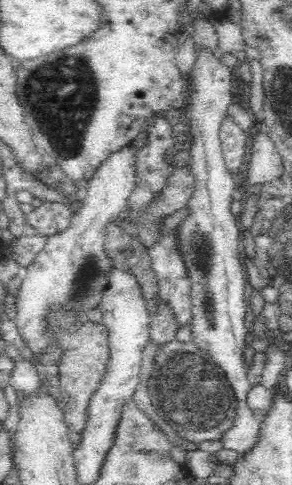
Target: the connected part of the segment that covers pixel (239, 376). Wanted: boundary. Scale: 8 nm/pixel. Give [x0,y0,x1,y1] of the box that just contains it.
[172,42,260,453]

